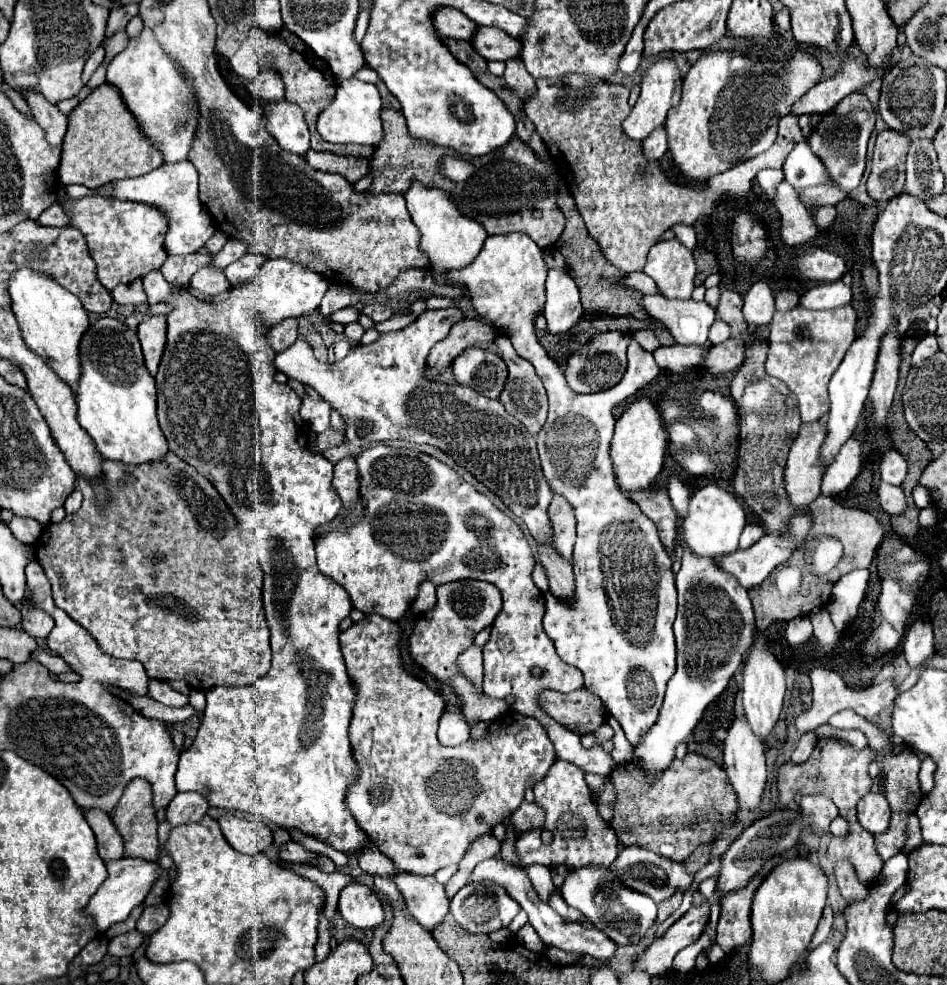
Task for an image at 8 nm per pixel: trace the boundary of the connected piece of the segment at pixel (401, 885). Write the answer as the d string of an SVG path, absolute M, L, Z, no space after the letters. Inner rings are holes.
M397 872L393 882L399 892L405 896L405 904L409 914L429 932L441 924L441 920L449 912L449 898L445 894L443 884L439 884L433 876L417 876L407 872Z

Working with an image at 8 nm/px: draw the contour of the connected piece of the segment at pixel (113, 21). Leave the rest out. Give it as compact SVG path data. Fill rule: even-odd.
M129 4L129 6L125 6L125 8L119 8L119 10L111 12L109 22L107 22L107 30L105 30L105 38L111 38L113 34L125 30L127 22L129 22L133 16L137 16L137 12L139 12L139 6L137 6L137 4Z

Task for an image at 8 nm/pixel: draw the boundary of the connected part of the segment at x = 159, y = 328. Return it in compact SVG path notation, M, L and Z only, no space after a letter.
M165 314L161 316L151 316L143 320L137 328L139 342L143 346L143 356L149 372L155 376L159 360L163 356L165 348L165 336L167 336L167 324L165 324Z

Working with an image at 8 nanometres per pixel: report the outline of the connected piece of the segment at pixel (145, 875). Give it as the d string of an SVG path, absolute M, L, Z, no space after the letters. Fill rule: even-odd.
M121 858L121 860L107 862L107 872L109 872L109 878L101 884L101 888L97 890L97 894L91 898L89 906L85 908L85 912L95 918L99 932L105 932L109 926L127 920L129 912L143 902L153 882L163 874L157 862L147 862L141 858Z

